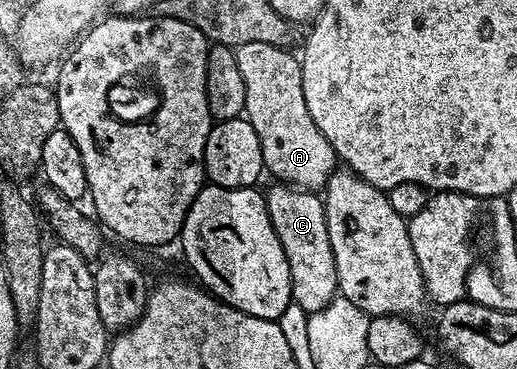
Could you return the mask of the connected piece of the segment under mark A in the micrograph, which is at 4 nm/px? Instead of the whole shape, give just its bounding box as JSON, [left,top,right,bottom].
[234,42,338,189]

